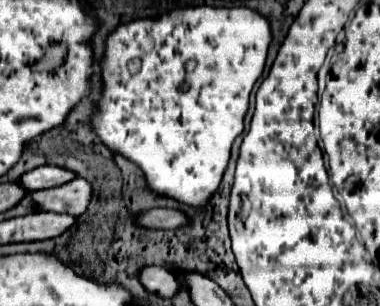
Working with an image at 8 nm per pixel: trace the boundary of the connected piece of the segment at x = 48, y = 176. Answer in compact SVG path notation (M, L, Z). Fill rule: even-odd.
M44 165L38 167L30 173L24 173L20 177L20 185L26 191L38 191L38 189L50 189L56 185L64 185L68 181L72 181L76 175L72 175L72 171L64 171L64 167L52 167L52 165Z

